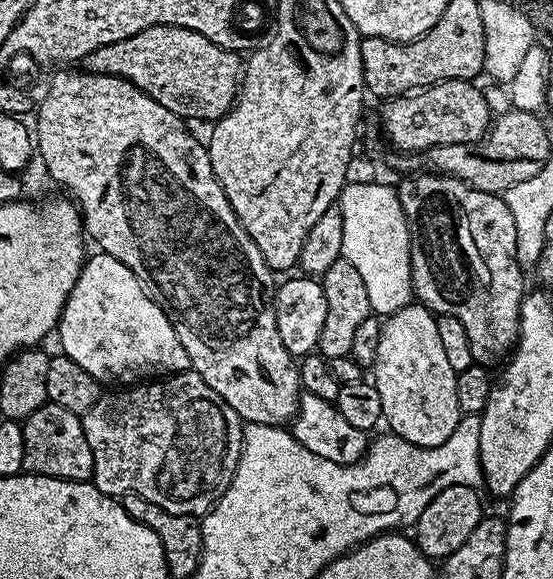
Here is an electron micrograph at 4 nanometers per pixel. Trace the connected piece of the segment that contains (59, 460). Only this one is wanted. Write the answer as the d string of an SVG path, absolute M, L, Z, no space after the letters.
M47 403L23 422L21 430L24 472L58 477L64 481L89 481L92 478L91 447L87 447L87 435L83 435L78 414L67 411L67 407Z

